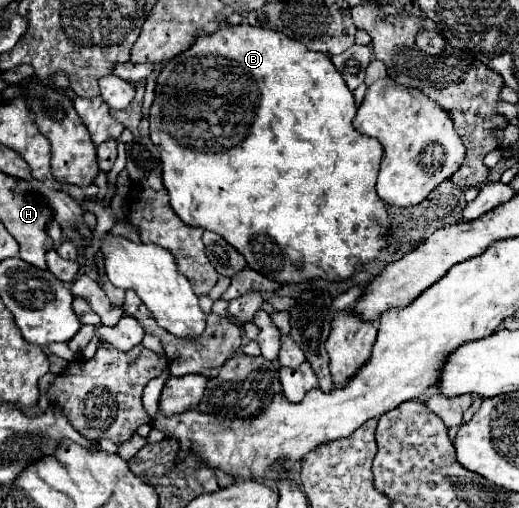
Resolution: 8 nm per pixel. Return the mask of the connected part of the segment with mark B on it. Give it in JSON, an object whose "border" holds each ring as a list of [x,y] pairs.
{"border":[[[241,23],[223,25],[219,31],[211,35],[201,35],[191,49],[183,51],[163,67],[159,75],[159,85],[155,89],[155,101],[151,107],[151,117],[155,119],[155,127],[159,129],[159,147],[163,151],[163,185],[169,191],[171,209],[185,225],[201,227],[223,237],[245,257],[251,269],[281,285],[303,283],[321,277],[325,281],[349,279],[355,273],[355,265],[349,261],[351,255],[357,255],[361,263],[373,261],[383,247],[383,239],[387,237],[387,223],[383,221],[383,215],[387,215],[387,203],[375,191],[383,147],[377,139],[361,135],[353,129],[351,121],[355,117],[355,111],[357,105],[353,93],[343,83],[343,77],[335,71],[331,59],[323,53],[307,49],[303,43],[285,37],[283,33],[259,27],[255,29],[251,25]]]}

